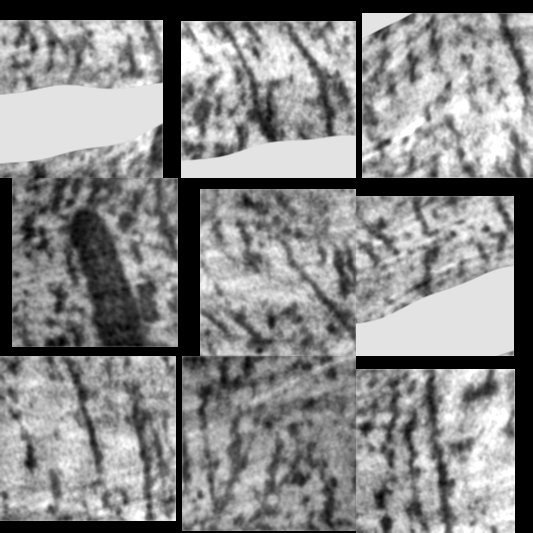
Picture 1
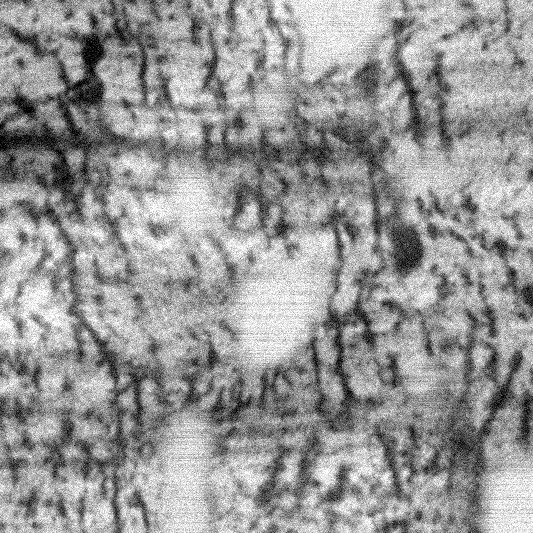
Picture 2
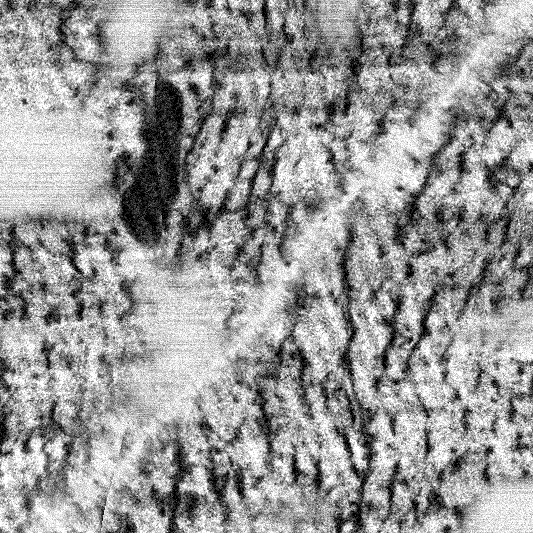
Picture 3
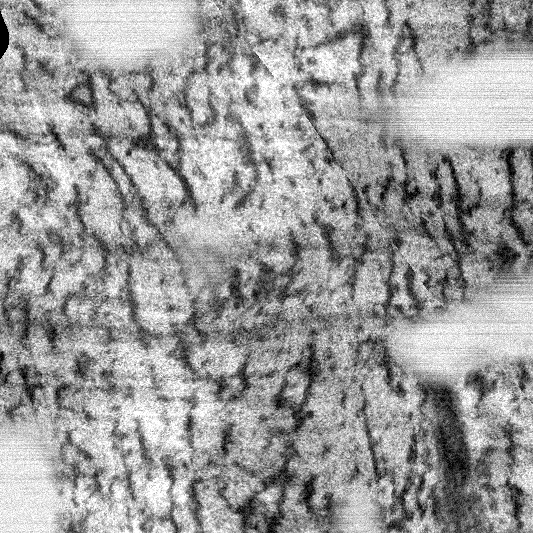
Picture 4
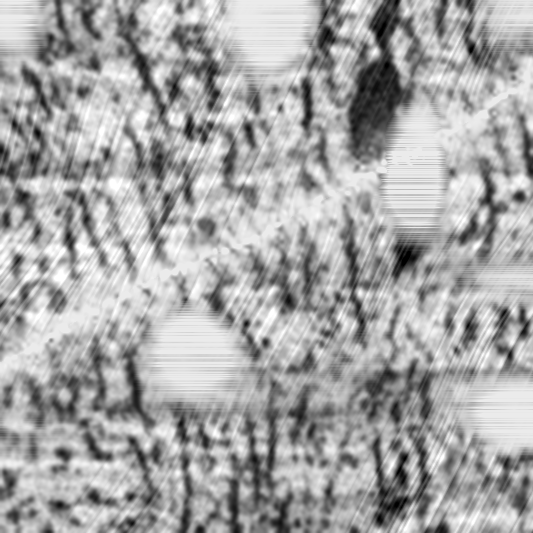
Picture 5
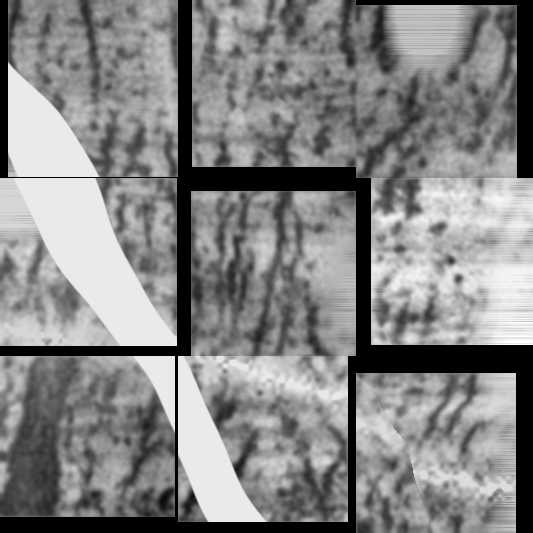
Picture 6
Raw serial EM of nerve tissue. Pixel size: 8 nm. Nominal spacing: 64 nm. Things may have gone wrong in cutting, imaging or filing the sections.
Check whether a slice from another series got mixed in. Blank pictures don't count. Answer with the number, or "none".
none

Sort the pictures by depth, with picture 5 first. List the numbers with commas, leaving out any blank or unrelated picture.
5, 3, 2, 4, 1, 6

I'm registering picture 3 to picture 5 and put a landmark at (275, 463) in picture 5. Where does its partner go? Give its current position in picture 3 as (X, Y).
(267, 501)

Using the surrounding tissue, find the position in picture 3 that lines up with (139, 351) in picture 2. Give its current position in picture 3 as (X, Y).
(394, 364)

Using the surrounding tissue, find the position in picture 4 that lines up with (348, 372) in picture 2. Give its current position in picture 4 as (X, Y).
(363, 376)

